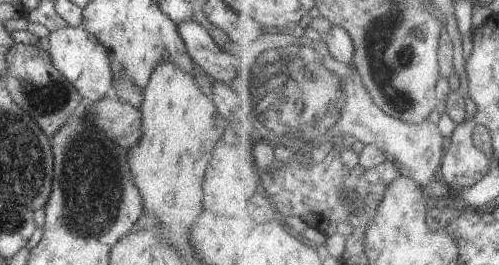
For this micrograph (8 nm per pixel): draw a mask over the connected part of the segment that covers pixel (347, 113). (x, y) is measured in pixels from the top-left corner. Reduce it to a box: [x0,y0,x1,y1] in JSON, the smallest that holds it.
[304,39,446,190]

